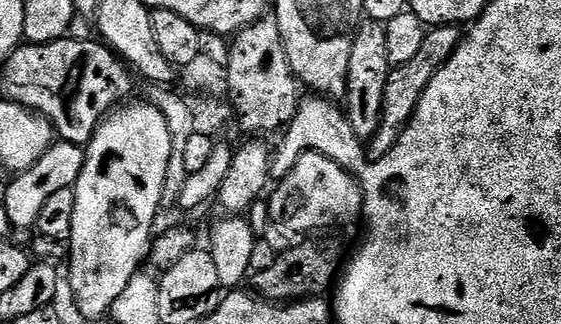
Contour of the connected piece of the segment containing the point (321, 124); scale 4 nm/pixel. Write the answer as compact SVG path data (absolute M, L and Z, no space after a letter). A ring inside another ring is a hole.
M317 92L307 94L310 95L307 98L305 95L299 101L296 116L291 120L290 125L285 127L284 133L281 135L283 138L279 150L277 147L273 151L270 163L271 179L277 180L288 176L288 172L292 172L296 160L300 160L302 154L315 150L328 156L328 160L336 160L336 164L340 164L340 168L353 174L363 187L367 186L375 178L379 163L368 157L368 150L363 139L358 138L356 132L352 132L352 124L348 120L345 109L339 103L337 106L334 103L337 101L333 97L323 96Z

